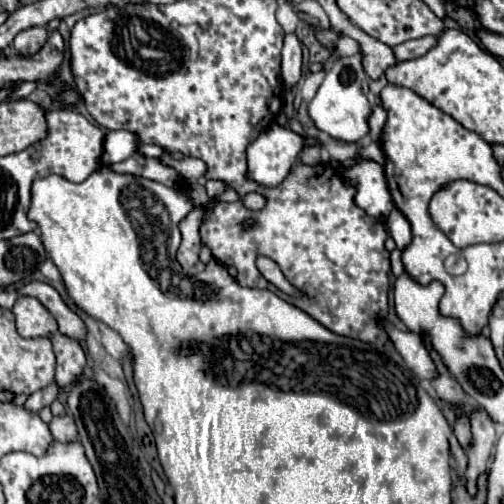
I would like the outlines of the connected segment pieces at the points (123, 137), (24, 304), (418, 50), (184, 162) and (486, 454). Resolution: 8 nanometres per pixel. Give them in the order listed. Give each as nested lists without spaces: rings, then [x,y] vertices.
[[[109,131],[105,137],[103,149],[103,163],[113,165],[125,161],[137,151],[137,137],[129,131]]]
[[[21,295],[13,307],[13,313],[21,337],[51,337],[57,331],[57,321],[33,297]]]
[[[419,37],[419,39],[409,39],[405,43],[399,43],[393,47],[393,53],[397,61],[407,61],[407,59],[417,59],[425,55],[433,45],[437,43],[437,37]]]
[[[163,153],[159,157],[159,161],[171,169],[175,169],[179,173],[179,177],[185,181],[185,183],[193,183],[193,181],[199,181],[203,175],[205,175],[205,163],[201,159],[193,159],[193,157],[185,157],[181,161],[175,161],[169,153]]]
[[[481,407],[471,411],[471,441],[465,447],[465,455],[469,459],[469,467],[467,467],[467,489],[471,495],[475,495],[475,479],[479,473],[483,473],[489,467],[489,459],[491,459],[491,451],[495,447],[497,441],[497,433],[495,433],[495,423],[489,417],[489,413]]]

